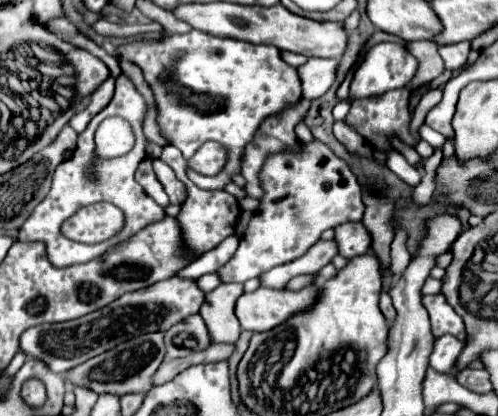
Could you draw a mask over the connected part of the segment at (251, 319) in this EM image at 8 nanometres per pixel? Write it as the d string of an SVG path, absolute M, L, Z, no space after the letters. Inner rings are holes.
M318 284L300 290L300 292L274 292L270 288L258 288L254 292L242 294L236 302L236 318L240 320L242 330L250 332L266 332L286 316L292 316L294 312L306 310L310 302L318 298Z

